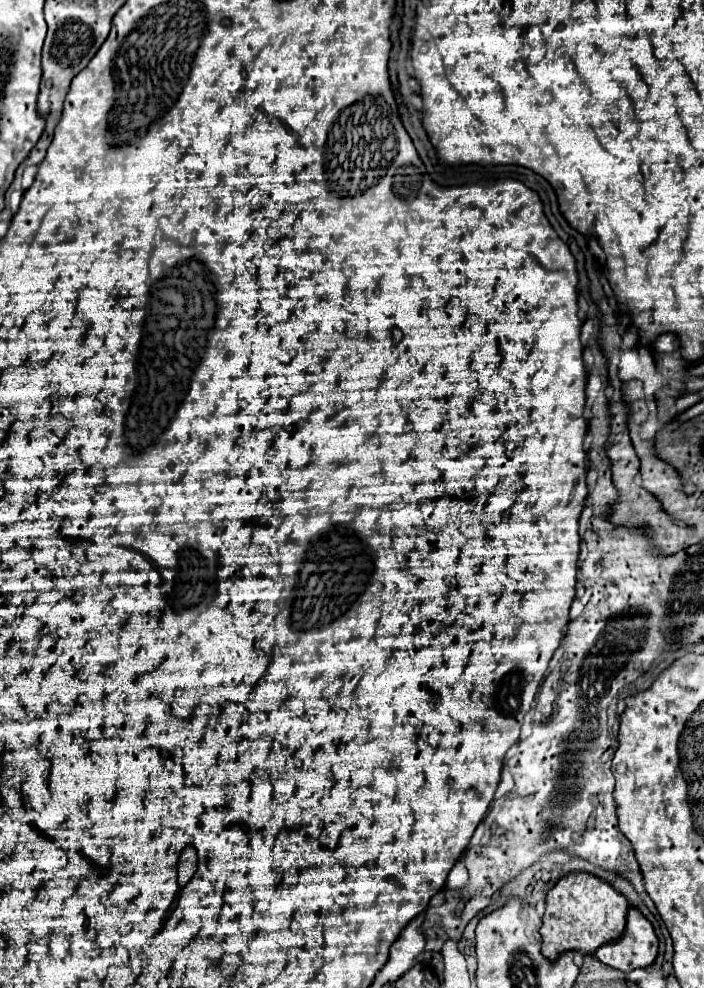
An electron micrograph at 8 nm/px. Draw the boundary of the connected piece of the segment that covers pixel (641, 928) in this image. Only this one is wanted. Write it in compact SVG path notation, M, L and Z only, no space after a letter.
M629 908L627 914L627 926L623 930L621 938L603 944L595 956L613 968L619 968L623 972L631 972L635 968L645 968L653 964L659 948L657 934L651 926L651 922L635 908Z

